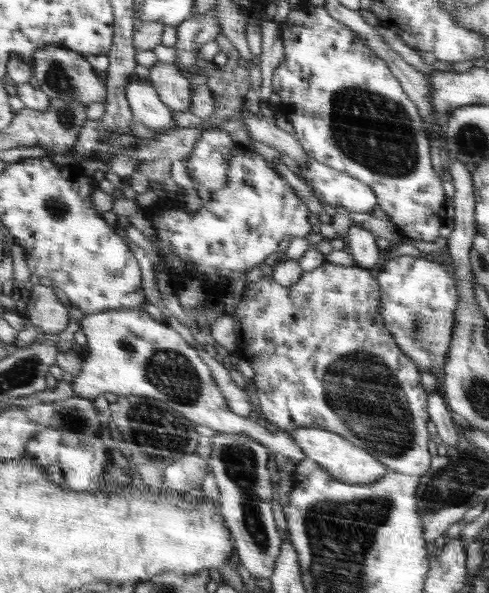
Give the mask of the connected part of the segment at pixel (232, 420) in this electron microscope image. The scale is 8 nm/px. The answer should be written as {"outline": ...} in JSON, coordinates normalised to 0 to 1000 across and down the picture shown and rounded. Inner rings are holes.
{"outline":[[[294,521],[176,530],[164,543],[186,594],[182,605],[170,612],[168,626],[145,646],[151,668],[180,675],[194,675],[215,663],[241,669],[311,669],[335,676],[346,688],[405,717],[446,728],[505,732],[528,739],[528,747],[540,749],[556,764],[569,762],[591,772],[601,782],[628,772],[595,728],[573,723],[573,728],[554,730],[546,722],[534,725],[519,702],[505,705],[474,696],[446,649],[438,646],[425,616],[405,602],[401,589],[389,585],[344,545],[315,540]]]}

